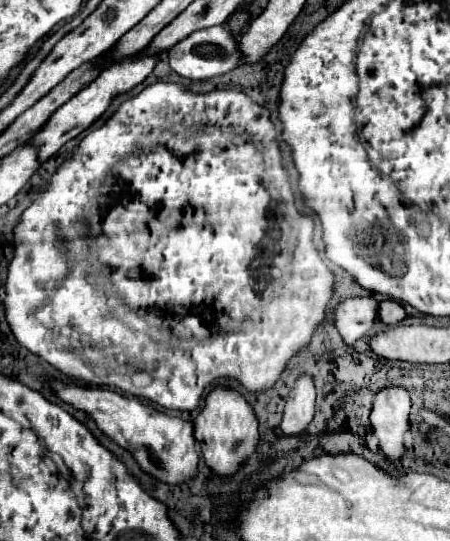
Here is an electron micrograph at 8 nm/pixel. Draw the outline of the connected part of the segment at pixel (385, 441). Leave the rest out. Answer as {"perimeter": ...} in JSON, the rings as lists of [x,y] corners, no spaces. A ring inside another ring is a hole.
{"perimeter":[[[391,387],[375,395],[369,415],[371,431],[379,439],[379,449],[391,465],[397,465],[405,455],[405,433],[409,431],[411,401],[405,389]]]}

